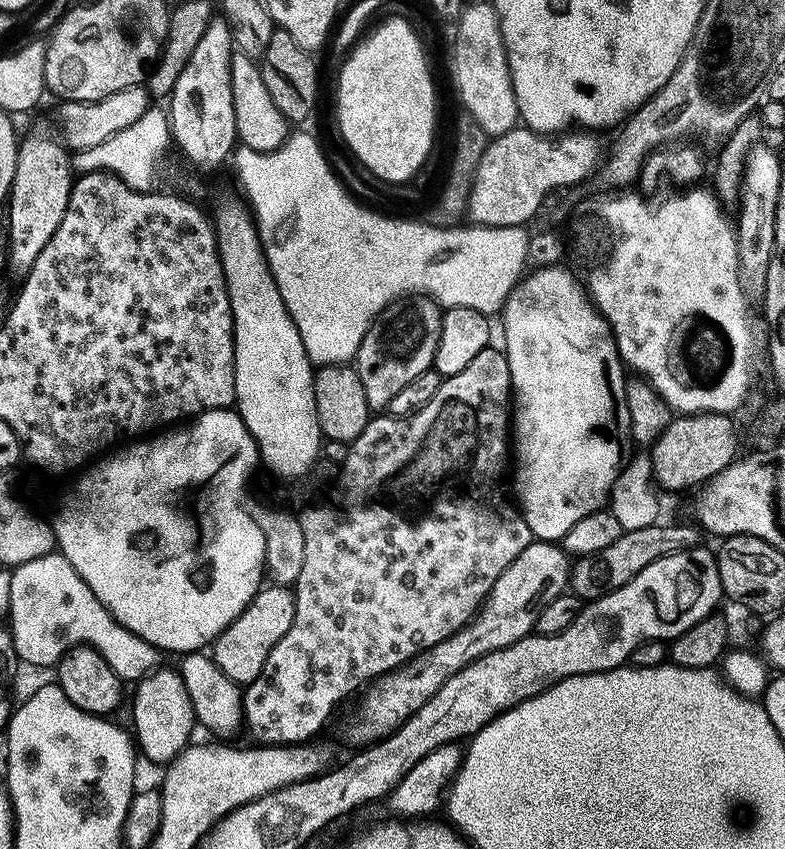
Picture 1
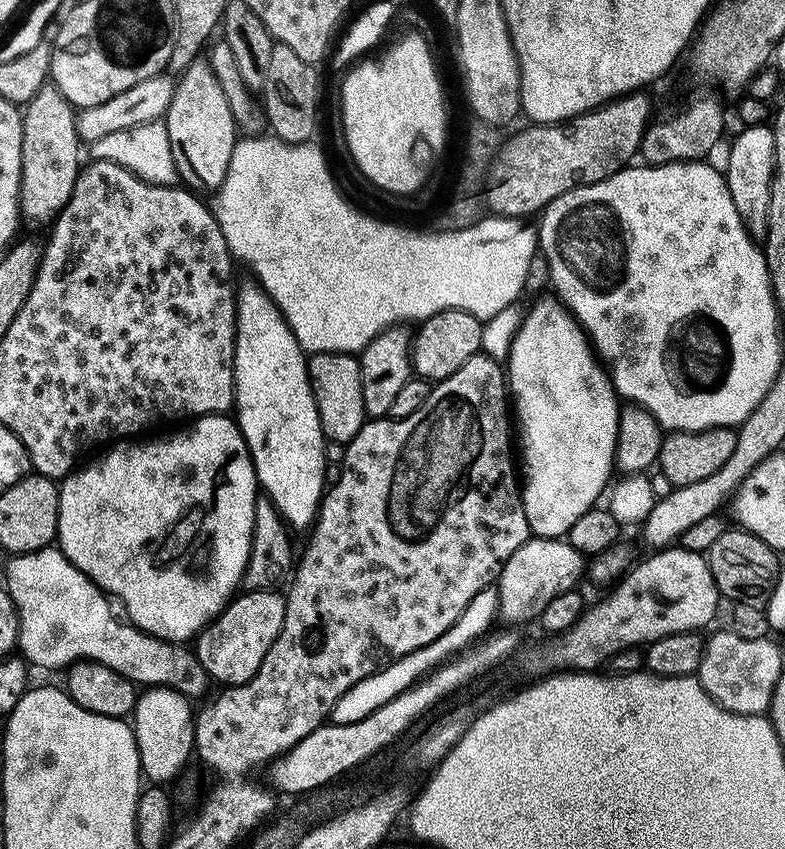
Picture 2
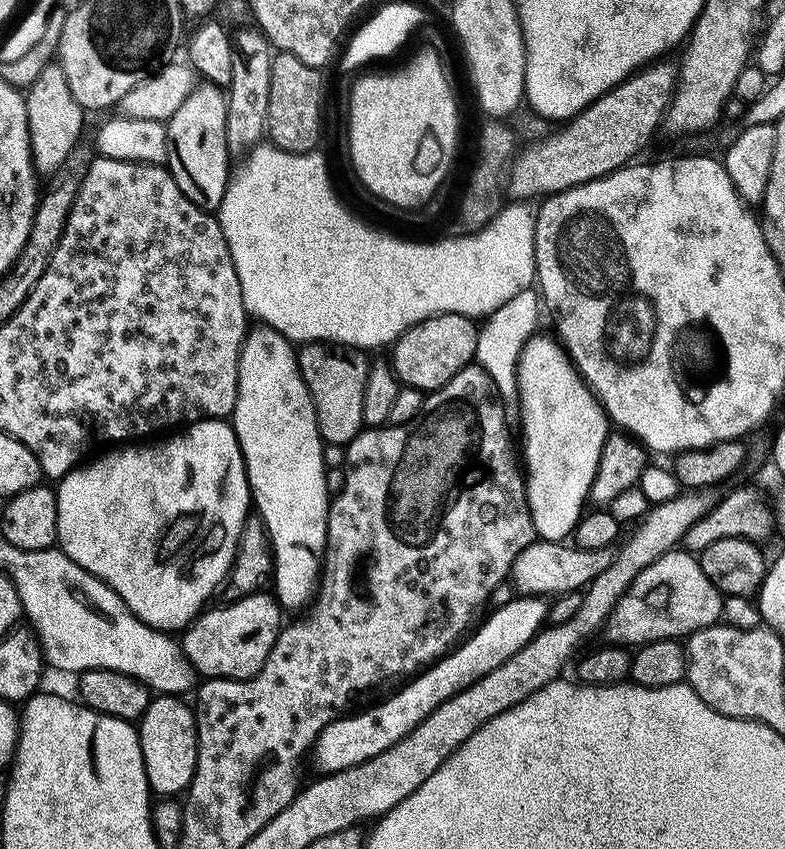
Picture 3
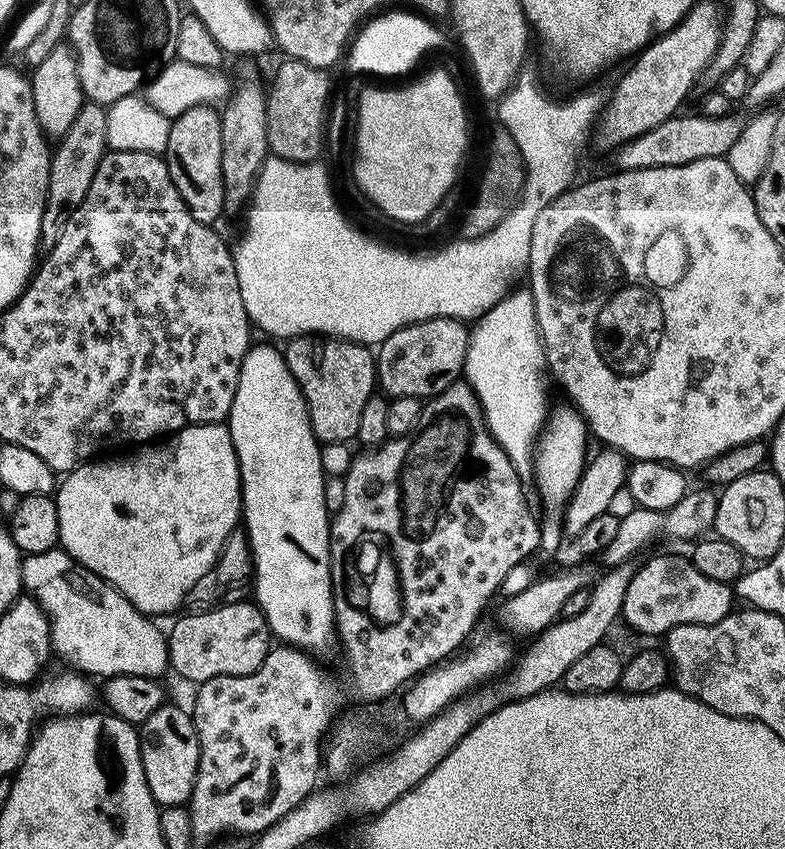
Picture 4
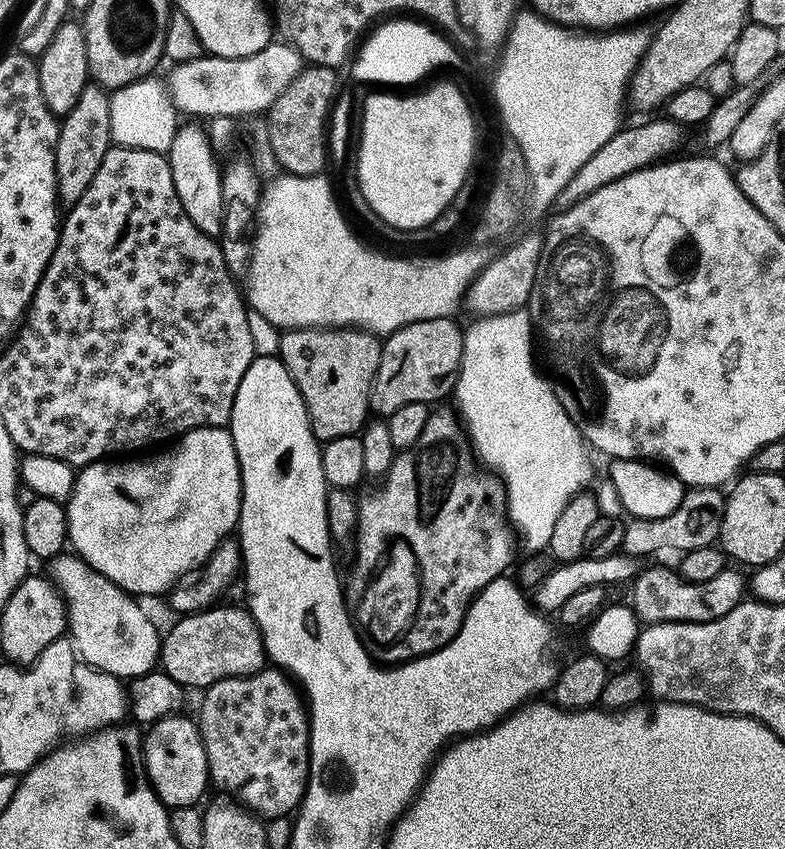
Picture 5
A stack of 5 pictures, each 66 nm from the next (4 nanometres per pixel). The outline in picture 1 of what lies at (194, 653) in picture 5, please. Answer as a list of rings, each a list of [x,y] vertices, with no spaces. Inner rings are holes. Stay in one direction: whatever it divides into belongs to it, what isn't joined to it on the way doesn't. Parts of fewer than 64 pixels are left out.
[[[270,584],[260,589],[238,618],[213,641],[210,654],[222,673],[242,686],[256,678],[270,650],[293,624],[295,601],[295,593],[287,585]]]

